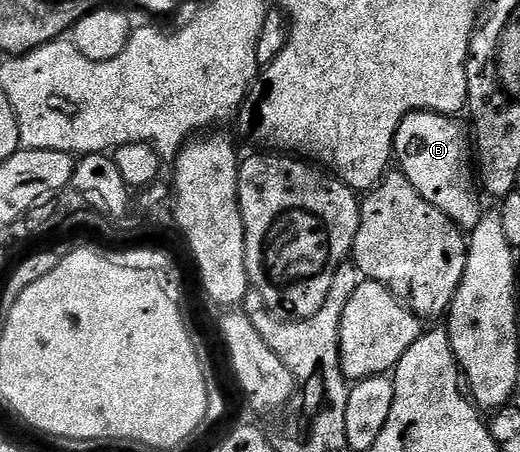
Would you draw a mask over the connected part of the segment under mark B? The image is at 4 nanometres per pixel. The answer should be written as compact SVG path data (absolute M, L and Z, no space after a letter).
M417 110L400 122L392 137L392 149L395 161L400 161L399 173L414 184L418 196L434 204L434 208L445 214L453 226L469 232L475 228L482 206L476 203L477 187L474 185L474 166L470 161L470 138L456 121L455 117L443 112Z

